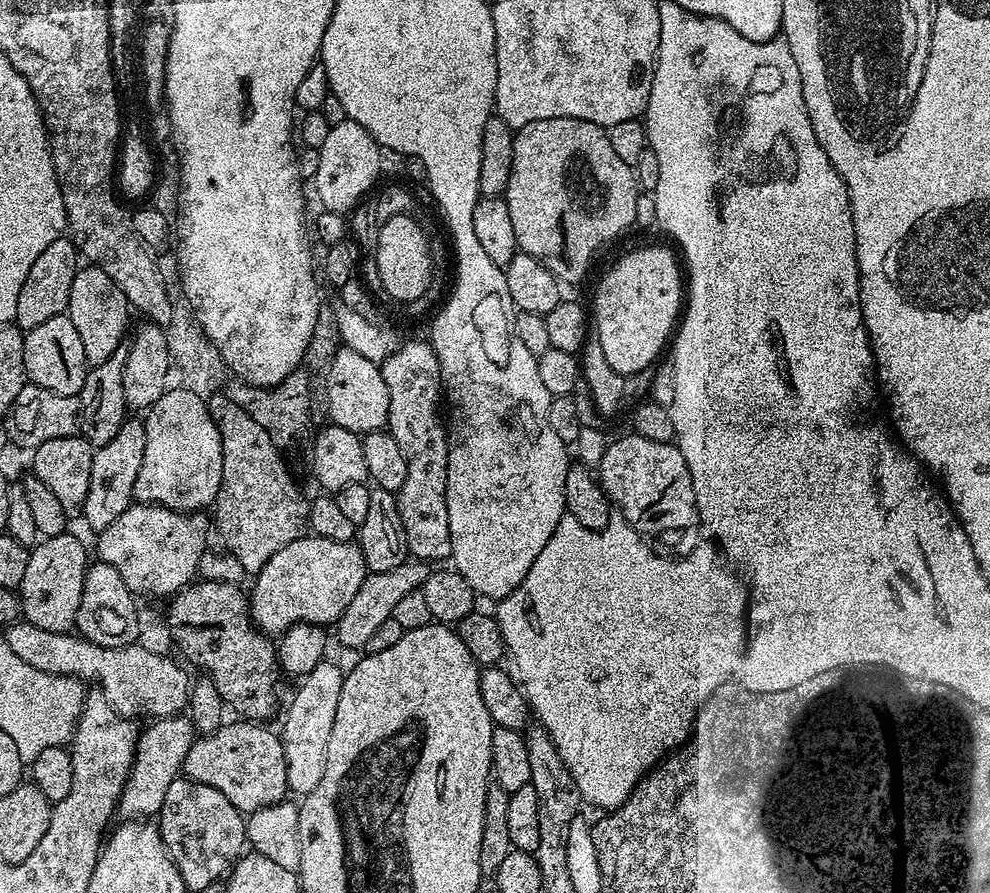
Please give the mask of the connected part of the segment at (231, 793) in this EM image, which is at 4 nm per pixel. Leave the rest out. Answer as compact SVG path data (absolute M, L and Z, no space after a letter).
M225 722L218 730L201 735L184 759L183 775L194 782L222 790L240 812L251 814L289 795L284 741L260 722Z

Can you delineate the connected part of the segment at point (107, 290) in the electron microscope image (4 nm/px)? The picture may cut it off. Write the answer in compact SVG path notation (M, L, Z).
M89 264L77 267L74 286L70 286L70 302L66 314L70 322L74 322L74 330L78 330L78 339L82 342L82 350L90 366L108 361L123 345L128 312L128 300L104 270Z

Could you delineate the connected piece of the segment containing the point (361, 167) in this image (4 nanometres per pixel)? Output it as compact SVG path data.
M344 119L332 125L330 134L326 134L326 142L319 148L318 172L314 179L316 196L320 199L320 208L325 212L348 214L348 211L371 190L376 179L382 176L382 149L376 139L358 122Z

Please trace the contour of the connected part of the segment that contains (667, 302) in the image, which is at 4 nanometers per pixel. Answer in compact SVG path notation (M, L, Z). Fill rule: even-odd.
M652 244L649 248L636 248L633 252L628 252L625 256L620 256L612 264L612 269L605 274L600 280L600 285L596 288L596 293L592 296L592 304L590 303L590 316L594 321L594 340L597 340L598 351L606 354L606 362L610 362L610 366L614 366L614 370L618 370L618 374L625 376L626 374L638 374L645 370L651 369L653 365L661 359L662 353L665 351L666 345L669 343L670 337L673 335L674 329L677 327L678 321L682 316L682 293L686 288L686 280L682 275L682 264L678 259L677 253L671 252L668 248L663 248L660 244Z

